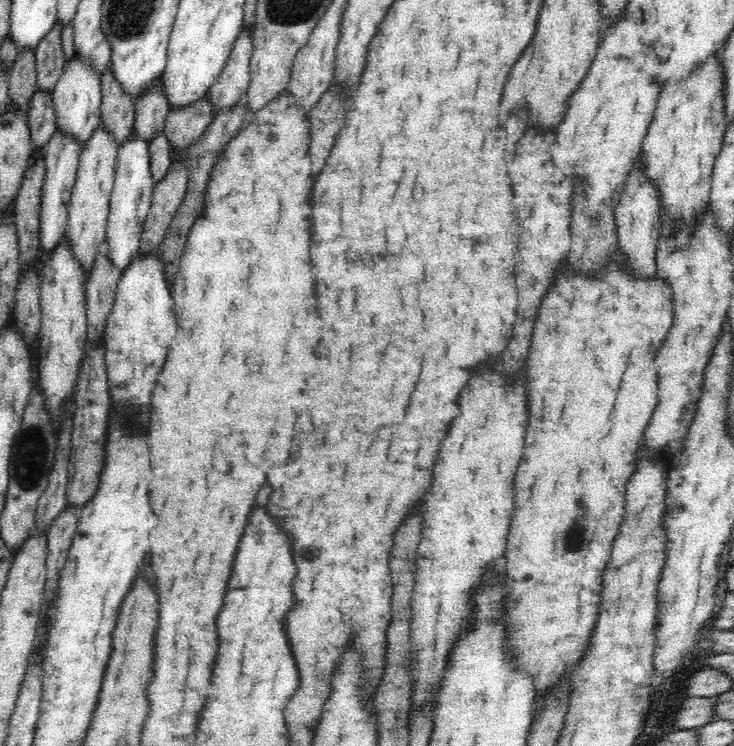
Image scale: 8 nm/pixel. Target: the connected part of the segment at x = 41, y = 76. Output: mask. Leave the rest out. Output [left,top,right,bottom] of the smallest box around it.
[36,21,65,93]

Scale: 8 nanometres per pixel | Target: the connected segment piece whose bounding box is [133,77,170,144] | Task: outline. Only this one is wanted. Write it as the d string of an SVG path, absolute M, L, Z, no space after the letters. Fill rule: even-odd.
M162 77L152 86L152 92L136 102L133 134L150 144L164 131L170 110L164 96Z

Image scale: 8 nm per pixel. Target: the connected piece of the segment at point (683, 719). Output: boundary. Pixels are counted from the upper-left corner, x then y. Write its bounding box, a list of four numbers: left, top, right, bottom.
[672,697,716,730]

